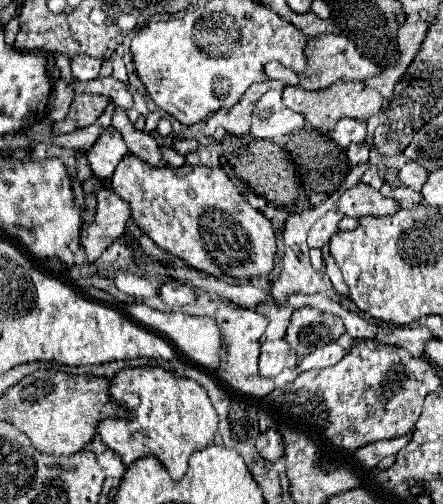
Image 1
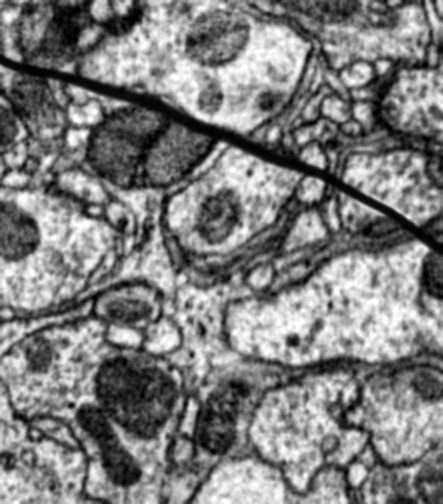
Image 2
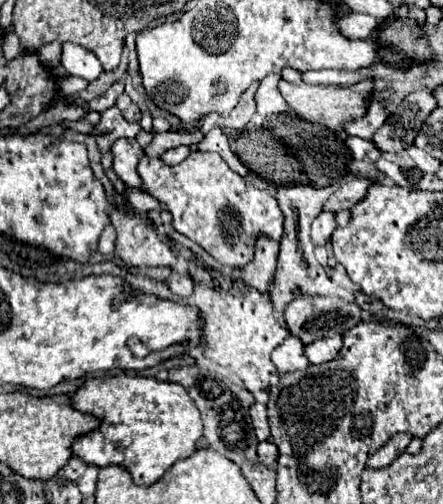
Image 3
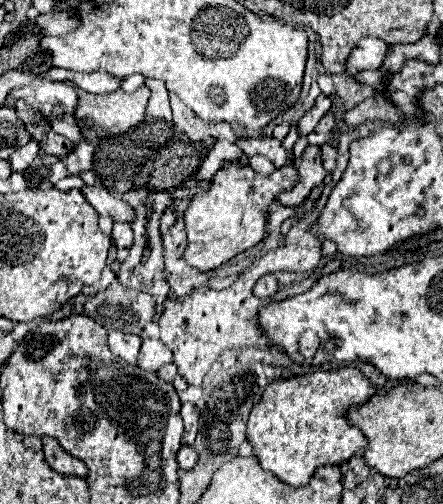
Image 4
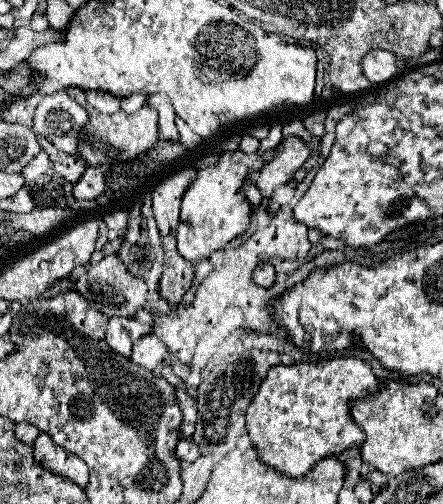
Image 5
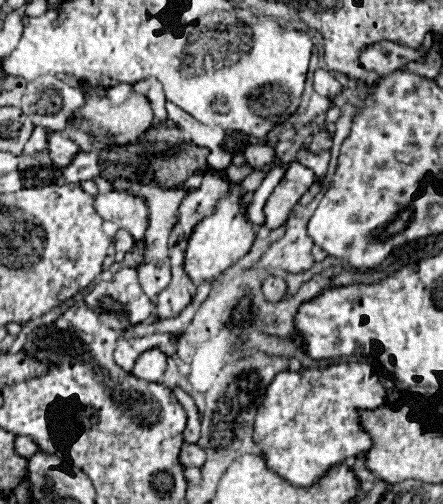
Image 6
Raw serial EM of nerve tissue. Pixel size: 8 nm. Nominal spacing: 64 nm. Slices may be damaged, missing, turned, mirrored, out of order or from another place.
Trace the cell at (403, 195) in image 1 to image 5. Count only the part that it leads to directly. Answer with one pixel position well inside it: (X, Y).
(22, 202)

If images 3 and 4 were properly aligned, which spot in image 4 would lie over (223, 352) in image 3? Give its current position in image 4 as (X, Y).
(221, 349)

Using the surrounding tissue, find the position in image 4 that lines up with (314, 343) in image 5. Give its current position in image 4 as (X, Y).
(318, 352)

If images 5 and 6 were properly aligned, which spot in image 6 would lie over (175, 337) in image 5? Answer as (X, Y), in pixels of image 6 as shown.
(179, 345)

